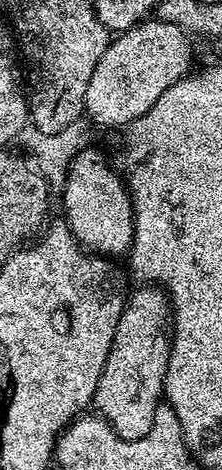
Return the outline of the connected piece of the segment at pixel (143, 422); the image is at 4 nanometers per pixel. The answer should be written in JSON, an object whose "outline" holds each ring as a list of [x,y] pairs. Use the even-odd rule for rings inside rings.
{"outline":[[[142,285],[135,295],[133,292],[127,298],[124,313],[120,313],[92,404],[93,410],[121,439],[139,439],[152,429],[156,409],[164,399],[171,342],[170,296],[161,286]]]}

